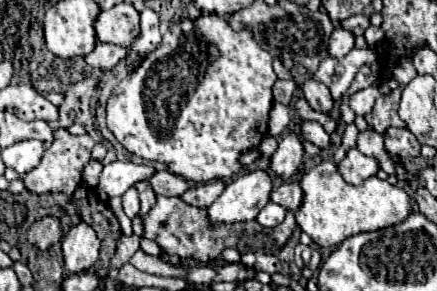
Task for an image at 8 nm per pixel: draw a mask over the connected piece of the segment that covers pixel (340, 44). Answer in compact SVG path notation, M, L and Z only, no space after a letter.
M338 26L330 36L330 48L328 48L330 56L342 58L352 48L354 48L354 34L350 34L350 30L342 30L342 26Z

